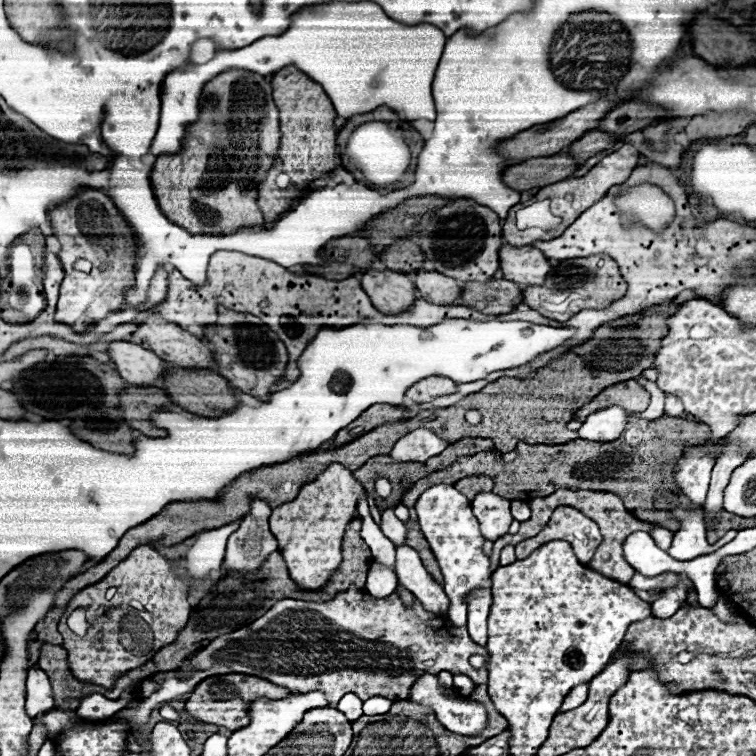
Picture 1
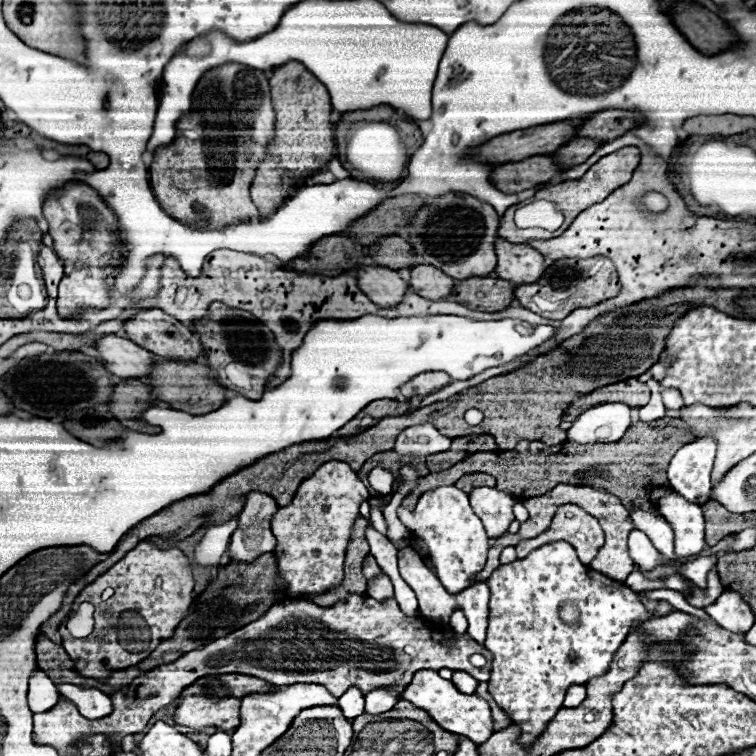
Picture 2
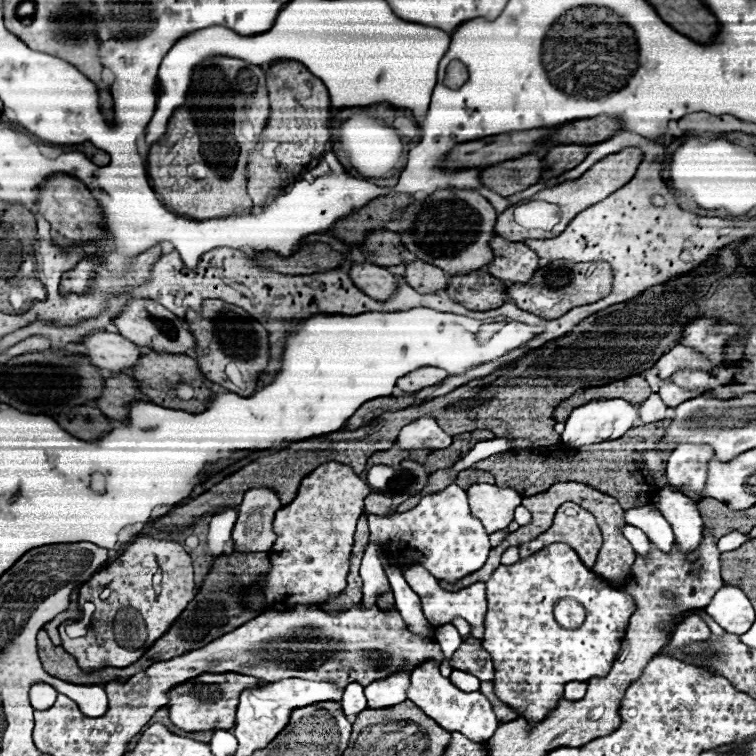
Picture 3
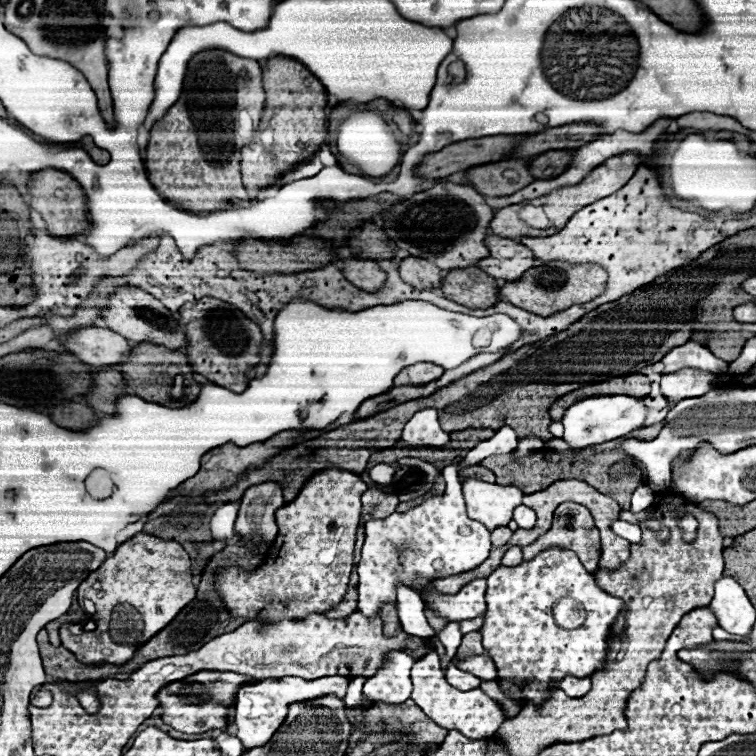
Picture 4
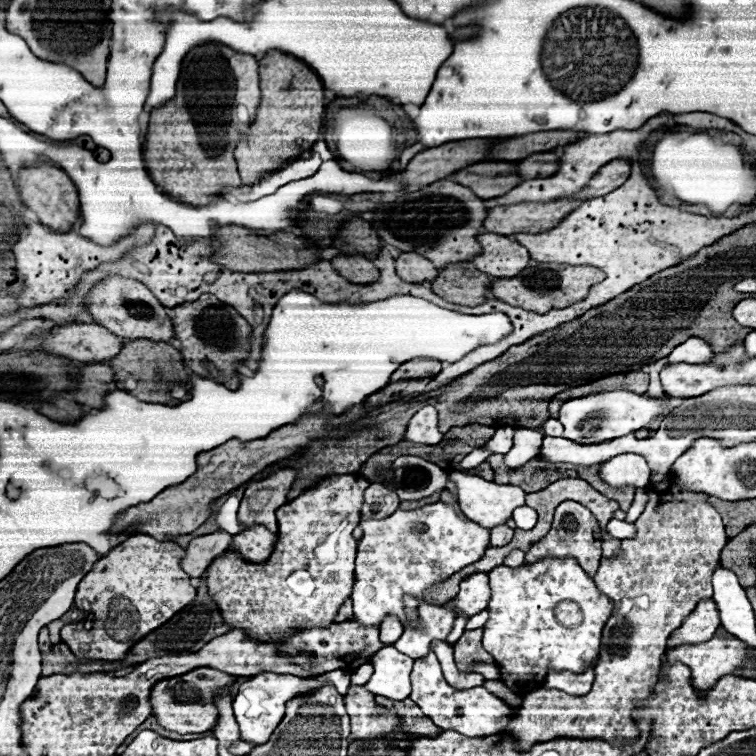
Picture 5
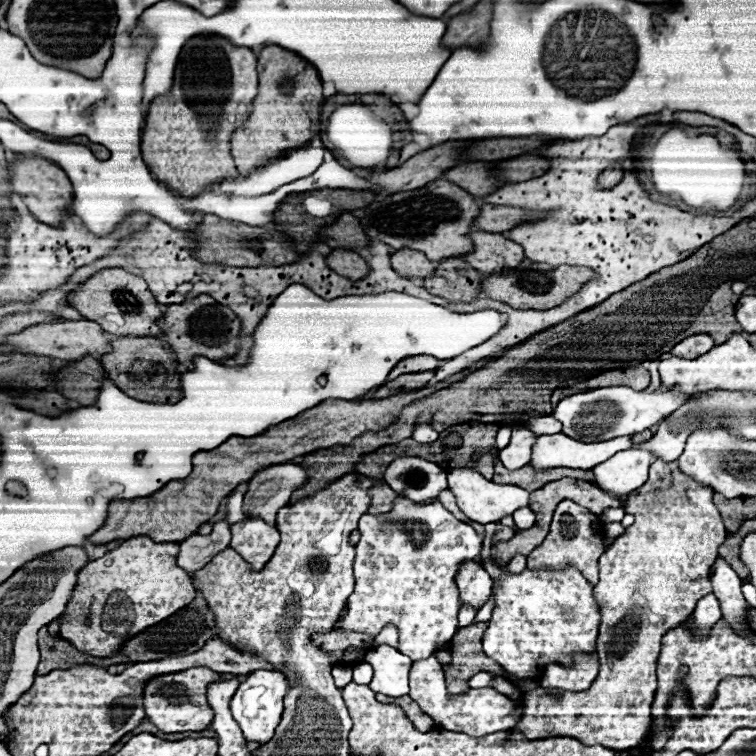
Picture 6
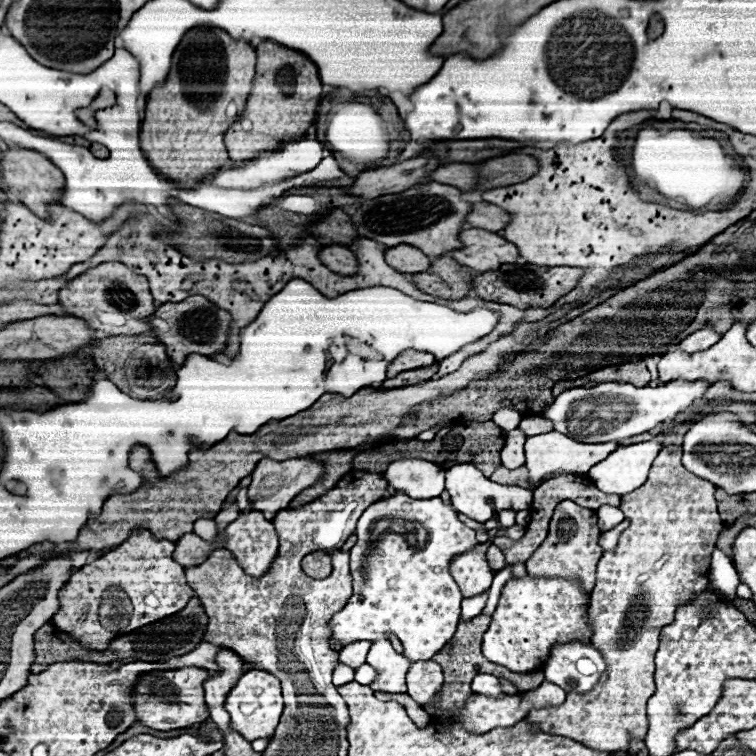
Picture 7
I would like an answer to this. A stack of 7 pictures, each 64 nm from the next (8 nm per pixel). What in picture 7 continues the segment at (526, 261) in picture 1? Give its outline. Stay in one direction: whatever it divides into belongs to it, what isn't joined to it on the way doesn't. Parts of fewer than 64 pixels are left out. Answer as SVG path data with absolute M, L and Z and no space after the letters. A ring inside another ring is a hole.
M468 228L462 230L458 238L464 246L450 252L448 256L476 272L498 270L502 264L514 264L518 258L518 248L512 242L506 242L496 232Z

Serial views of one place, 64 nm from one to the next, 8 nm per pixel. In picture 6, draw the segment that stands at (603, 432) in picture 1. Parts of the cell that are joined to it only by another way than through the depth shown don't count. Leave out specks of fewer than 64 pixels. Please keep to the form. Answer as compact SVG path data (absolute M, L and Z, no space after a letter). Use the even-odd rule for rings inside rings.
M606 386L600 390L586 390L562 398L552 416L562 422L562 432L566 436L578 438L578 442L604 442L620 436L634 436L660 424L690 398L698 398L698 394L684 394L680 392L680 388L666 392L648 392L632 390L628 386Z

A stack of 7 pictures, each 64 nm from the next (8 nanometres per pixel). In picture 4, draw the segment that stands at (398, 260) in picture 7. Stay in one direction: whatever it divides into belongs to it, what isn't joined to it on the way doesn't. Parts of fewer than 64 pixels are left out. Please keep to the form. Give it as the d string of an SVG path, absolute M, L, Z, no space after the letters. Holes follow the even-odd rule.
M408 256L400 262L398 268L404 282L410 282L410 286L418 286L418 290L424 288L438 288L442 280L442 270L436 268L430 260Z

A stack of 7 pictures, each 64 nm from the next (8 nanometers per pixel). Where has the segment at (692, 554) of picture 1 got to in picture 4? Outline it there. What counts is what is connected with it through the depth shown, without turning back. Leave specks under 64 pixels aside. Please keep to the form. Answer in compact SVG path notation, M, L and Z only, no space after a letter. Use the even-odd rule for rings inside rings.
M684 514L680 518L680 528L684 530L684 540L692 540L696 536L696 528L698 528L698 522L694 516L690 514Z

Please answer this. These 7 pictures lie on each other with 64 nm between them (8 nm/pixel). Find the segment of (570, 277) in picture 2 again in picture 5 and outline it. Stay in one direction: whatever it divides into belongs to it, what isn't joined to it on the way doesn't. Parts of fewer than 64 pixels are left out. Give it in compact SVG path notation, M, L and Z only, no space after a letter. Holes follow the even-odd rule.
M536 264L526 266L518 276L514 278L494 278L490 284L490 294L496 300L502 300L510 306L518 306L524 310L532 310L538 314L544 314L554 308L566 308L576 300L582 300L592 284L602 282L606 276L602 270L594 266L568 266L568 264Z

